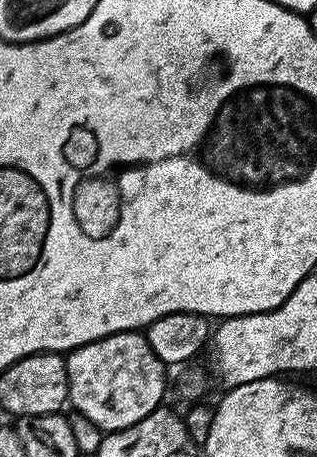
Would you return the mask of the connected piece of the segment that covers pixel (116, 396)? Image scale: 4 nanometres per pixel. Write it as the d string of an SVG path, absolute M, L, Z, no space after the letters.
M144 332L116 333L87 343L65 357L65 366L69 380L68 404L105 433L131 427L131 423L139 423L151 411L162 408L167 367L151 351Z

